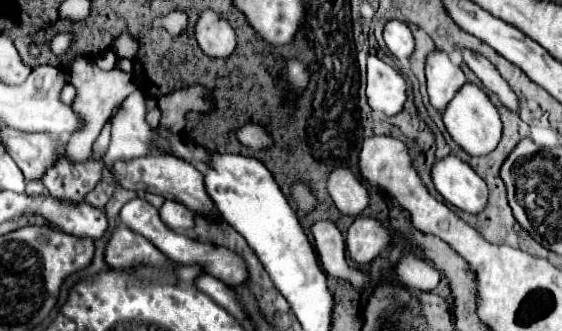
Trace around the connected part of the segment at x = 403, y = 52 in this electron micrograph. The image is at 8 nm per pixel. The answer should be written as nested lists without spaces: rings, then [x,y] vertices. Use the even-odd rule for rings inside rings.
[[[392,19],[392,21],[388,21],[384,25],[384,33],[382,35],[384,35],[384,43],[390,49],[390,53],[406,63],[410,53],[414,51],[414,37],[412,37],[408,25],[402,23],[402,21]]]

